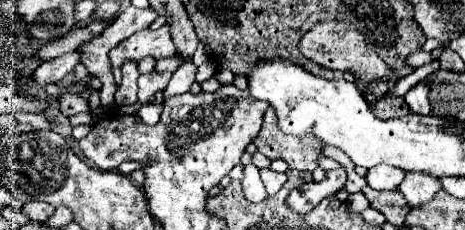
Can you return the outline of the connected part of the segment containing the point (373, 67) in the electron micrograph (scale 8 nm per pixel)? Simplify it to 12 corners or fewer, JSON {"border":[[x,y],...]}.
{"border":[[325,21],[299,51],[321,67],[367,85],[399,81],[347,21]]}

